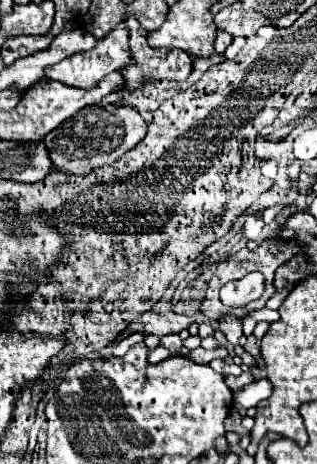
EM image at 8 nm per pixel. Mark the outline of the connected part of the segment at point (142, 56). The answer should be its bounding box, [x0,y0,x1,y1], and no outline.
[119,18,191,94]

